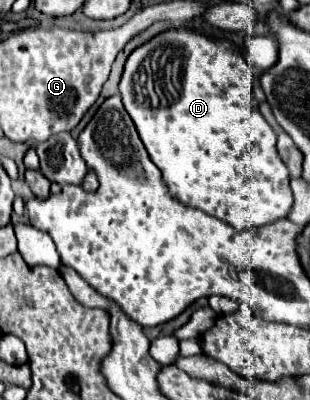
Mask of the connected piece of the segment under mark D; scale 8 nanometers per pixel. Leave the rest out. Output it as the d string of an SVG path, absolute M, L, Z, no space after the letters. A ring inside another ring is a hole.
M173 29L133 51L119 83L123 105L133 119L151 161L159 167L169 193L183 205L201 209L237 229L273 223L287 217L289 207L293 205L289 171L277 155L275 133L259 113L259 101L251 95L253 79L251 63L233 43L211 39L199 31Z

